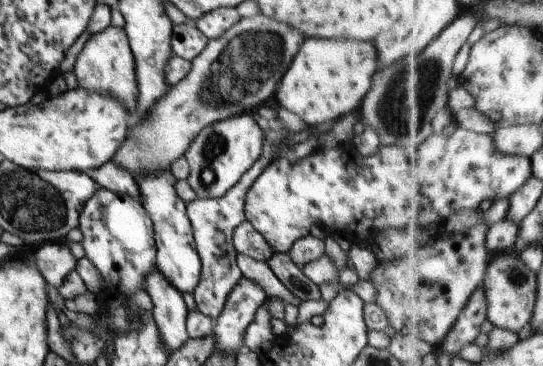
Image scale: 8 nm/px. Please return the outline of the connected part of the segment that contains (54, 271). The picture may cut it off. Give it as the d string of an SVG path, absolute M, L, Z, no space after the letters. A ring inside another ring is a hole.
M66 241L61 243L43 243L32 253L36 265L45 280L58 291L65 277L76 270L78 260L71 253Z

